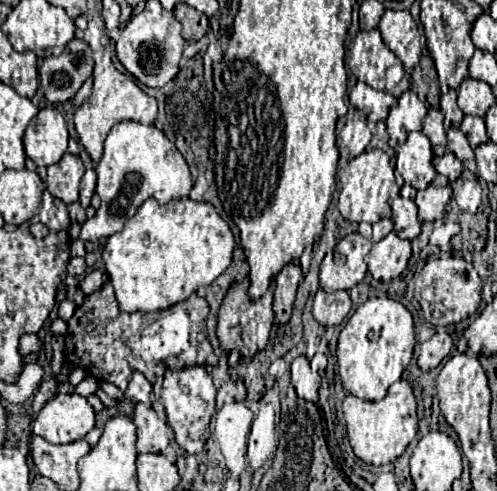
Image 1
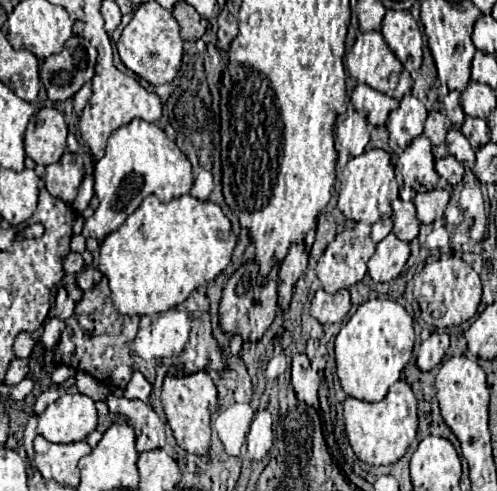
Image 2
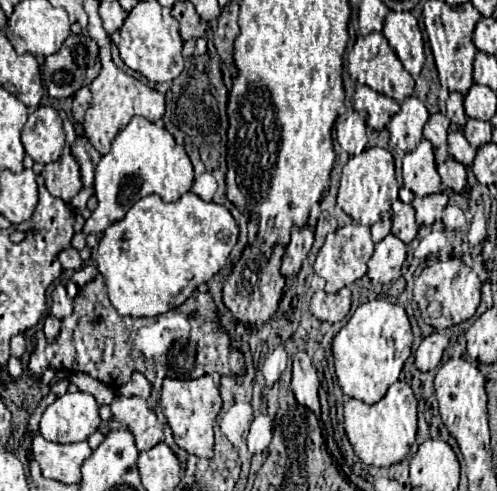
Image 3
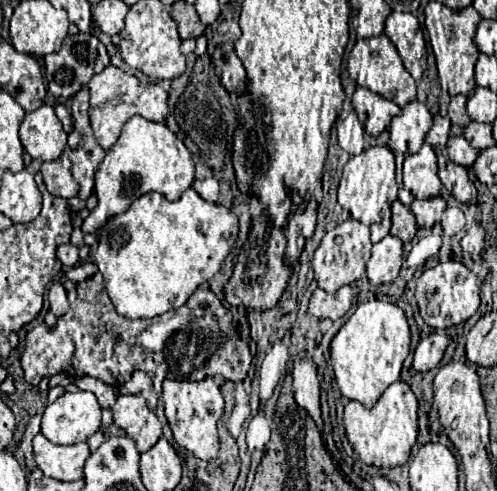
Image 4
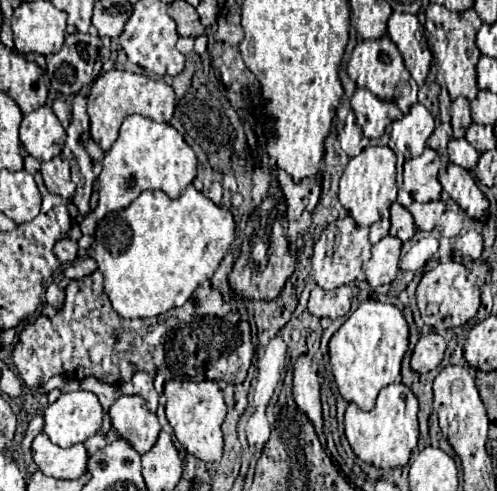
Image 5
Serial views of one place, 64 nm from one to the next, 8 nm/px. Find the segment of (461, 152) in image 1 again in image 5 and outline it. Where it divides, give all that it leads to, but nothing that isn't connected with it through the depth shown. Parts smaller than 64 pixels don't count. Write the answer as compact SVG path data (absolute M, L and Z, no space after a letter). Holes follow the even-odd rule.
M452 138L452 140L448 142L448 156L450 156L450 162L454 162L454 164L466 168L466 170L470 170L470 168L476 166L480 154L478 154L478 150L474 150L474 148L466 142L466 138L460 138L460 140L454 140L454 138Z

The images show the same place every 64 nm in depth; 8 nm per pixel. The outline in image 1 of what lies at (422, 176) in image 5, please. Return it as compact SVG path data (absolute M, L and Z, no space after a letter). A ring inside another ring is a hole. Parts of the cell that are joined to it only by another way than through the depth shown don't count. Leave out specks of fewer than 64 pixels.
M410 132L408 140L396 148L396 170L416 190L424 190L436 178L430 140L422 132Z

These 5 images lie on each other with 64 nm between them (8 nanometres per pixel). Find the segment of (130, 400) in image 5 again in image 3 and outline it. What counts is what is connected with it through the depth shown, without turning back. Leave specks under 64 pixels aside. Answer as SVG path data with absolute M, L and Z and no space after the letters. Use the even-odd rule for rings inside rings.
M116 396L114 402L110 404L112 408L112 416L114 420L118 420L120 424L128 426L130 432L136 438L136 448L142 450L150 450L156 444L164 442L164 434L162 434L162 424L158 422L154 410L148 408L146 400L132 396Z

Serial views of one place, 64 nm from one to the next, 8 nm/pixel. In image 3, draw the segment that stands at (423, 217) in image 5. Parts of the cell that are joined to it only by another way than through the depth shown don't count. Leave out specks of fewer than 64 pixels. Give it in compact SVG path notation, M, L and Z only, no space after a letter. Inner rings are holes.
M436 192L430 196L422 196L422 198L414 198L412 206L416 210L416 222L422 226L430 226L438 220L438 216L442 214L442 210L448 204L448 196L446 192Z

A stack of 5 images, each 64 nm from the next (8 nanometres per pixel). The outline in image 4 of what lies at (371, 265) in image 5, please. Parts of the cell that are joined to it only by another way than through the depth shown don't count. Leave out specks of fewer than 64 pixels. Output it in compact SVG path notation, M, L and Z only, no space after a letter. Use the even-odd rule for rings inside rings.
M386 236L378 244L372 246L372 258L366 264L366 274L370 284L390 284L398 278L398 272L402 268L402 240L396 236Z

